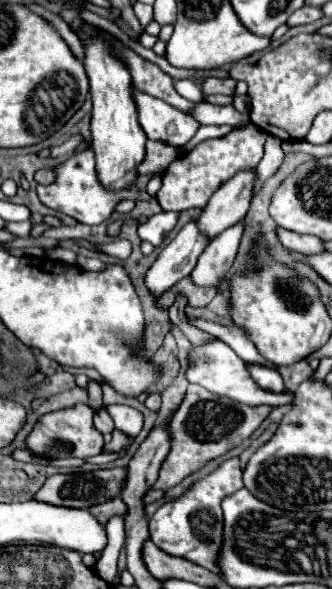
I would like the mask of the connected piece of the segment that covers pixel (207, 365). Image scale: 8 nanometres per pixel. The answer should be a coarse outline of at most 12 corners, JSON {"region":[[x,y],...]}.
{"region":[[220,342],[190,348],[186,380],[250,406],[292,404],[264,392]]}

